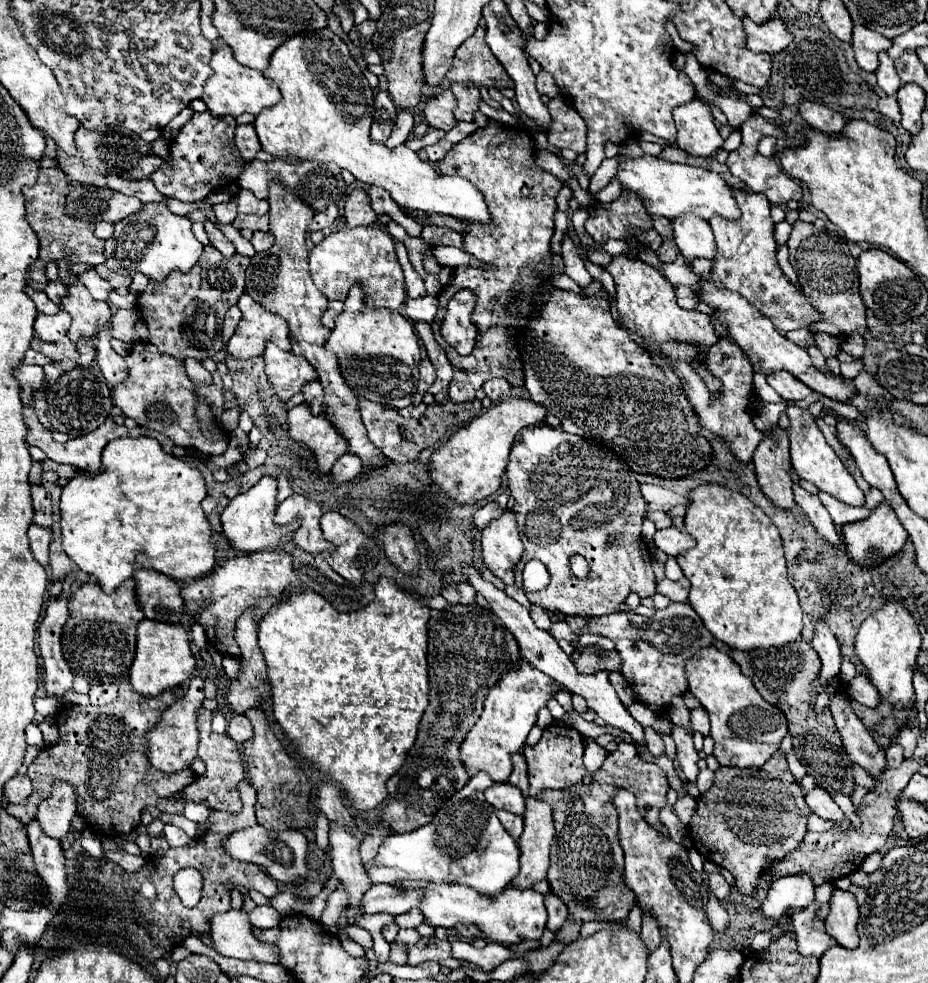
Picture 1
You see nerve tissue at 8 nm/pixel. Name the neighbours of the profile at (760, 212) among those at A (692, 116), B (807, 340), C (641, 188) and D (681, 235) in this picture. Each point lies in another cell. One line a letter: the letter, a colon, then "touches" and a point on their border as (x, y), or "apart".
A: apart
B: touches (795, 329)
C: touches (737, 207)
D: touches (714, 240)

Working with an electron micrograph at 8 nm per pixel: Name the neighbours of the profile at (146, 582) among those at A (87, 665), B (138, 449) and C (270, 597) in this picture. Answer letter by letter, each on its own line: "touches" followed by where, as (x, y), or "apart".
A: touches (137, 598)
B: touches (157, 571)
C: touches (181, 595)

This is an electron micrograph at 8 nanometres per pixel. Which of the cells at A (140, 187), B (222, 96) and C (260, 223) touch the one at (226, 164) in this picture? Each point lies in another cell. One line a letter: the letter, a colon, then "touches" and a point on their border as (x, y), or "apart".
A: touches (156, 187)
B: touches (219, 115)
C: apart

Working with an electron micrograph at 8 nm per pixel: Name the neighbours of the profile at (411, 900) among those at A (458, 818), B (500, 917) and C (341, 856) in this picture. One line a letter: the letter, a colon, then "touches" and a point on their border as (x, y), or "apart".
A: touches (381, 883)
B: touches (404, 889)
C: touches (362, 899)

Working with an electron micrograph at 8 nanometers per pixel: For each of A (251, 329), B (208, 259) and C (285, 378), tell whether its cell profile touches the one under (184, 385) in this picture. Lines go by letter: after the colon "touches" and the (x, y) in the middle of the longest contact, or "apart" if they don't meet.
A: apart
B: touches (164, 352)
C: apart

